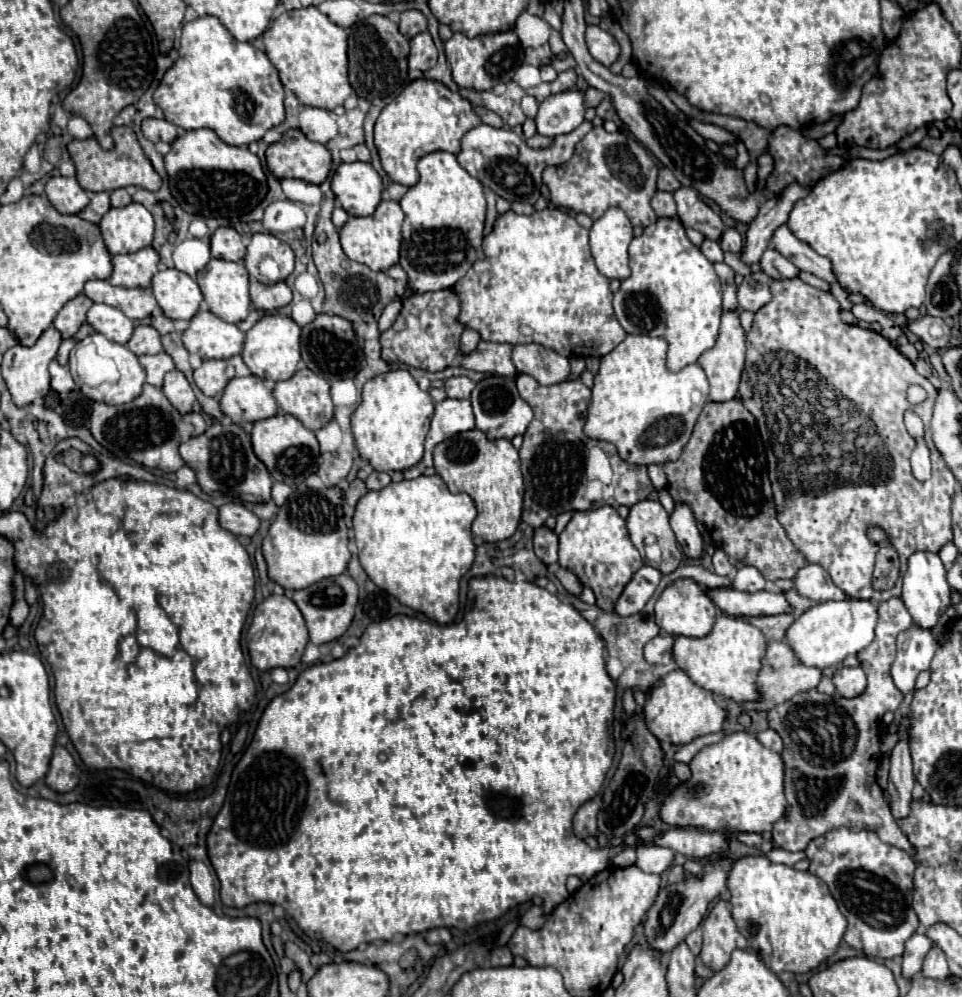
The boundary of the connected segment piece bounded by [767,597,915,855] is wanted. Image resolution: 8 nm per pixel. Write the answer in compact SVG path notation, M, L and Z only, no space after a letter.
M899 597L877 605L877 615L873 643L857 653L859 665L867 673L867 689L859 697L835 697L831 701L831 697L811 689L767 713L769 727L781 735L785 745L781 757L785 763L785 825L789 831L773 829L773 843L785 851L803 851L811 839L837 827L847 827L851 831L875 831L881 841L915 855L915 847L891 817L889 803L875 779L881 761L881 717L887 711L895 711L903 701L903 693L889 675L889 667L895 659L895 641L913 621Z

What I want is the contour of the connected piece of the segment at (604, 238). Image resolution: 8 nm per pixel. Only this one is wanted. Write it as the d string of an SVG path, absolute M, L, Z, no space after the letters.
M611 207L603 217L593 221L589 229L589 247L601 275L619 281L631 275L627 253L631 239L633 225L621 209Z

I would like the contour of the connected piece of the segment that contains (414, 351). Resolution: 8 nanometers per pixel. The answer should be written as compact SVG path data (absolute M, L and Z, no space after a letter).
M451 289L411 295L403 301L403 309L395 323L381 333L381 355L389 363L405 363L425 371L443 371L453 365L459 355L459 339L463 325L459 325L459 299Z

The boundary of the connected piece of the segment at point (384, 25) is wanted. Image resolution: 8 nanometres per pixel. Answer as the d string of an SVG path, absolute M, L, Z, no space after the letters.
M369 15L349 29L349 83L353 91L373 101L375 97L391 97L407 83L409 39L399 33L397 23L385 15Z

